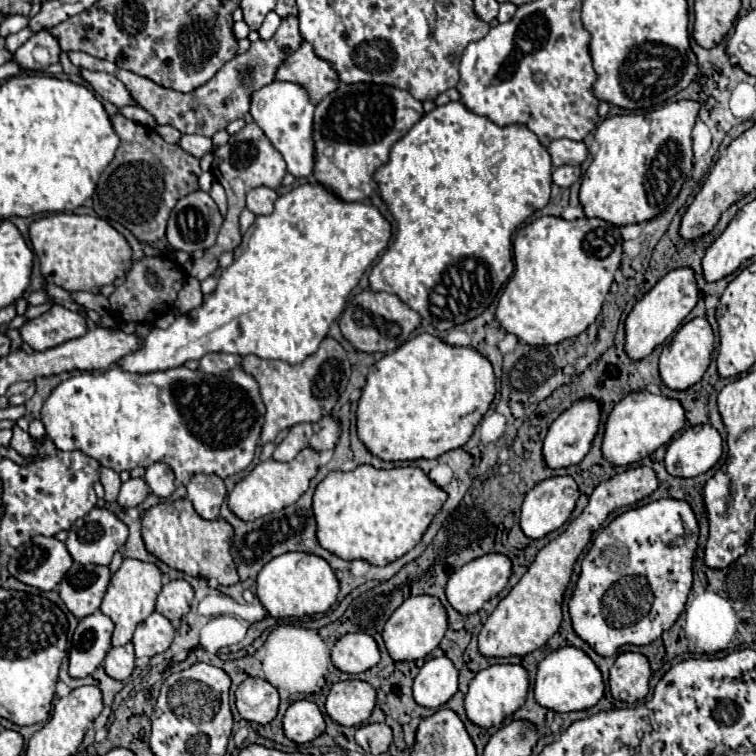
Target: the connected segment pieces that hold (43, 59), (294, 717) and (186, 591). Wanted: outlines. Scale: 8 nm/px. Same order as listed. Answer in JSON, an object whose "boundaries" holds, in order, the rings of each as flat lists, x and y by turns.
{"boundaries":[[[39,31,13,53,13,61,25,71,43,71,57,63,59,55,61,49,57,37,53,37,49,31]],[[295,701,283,717,285,735,295,743,309,743,325,731,325,719,313,701]],[[183,579,169,581,163,585,163,589,157,597,157,611,161,615,165,615,169,621,177,621,189,613,193,595,195,595,195,591,187,581,183,581]]]}

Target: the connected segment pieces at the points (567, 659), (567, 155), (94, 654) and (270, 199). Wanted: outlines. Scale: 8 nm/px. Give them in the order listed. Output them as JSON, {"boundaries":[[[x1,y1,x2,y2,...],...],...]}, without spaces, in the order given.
{"boundaries":[[[561,647,549,653,541,663,535,679,535,699,553,711,581,711,593,707,603,697,603,677,589,655,577,647]],[[557,139,549,145,549,155,553,165,581,165,587,159,587,147,583,141,571,139]],[[95,611,79,621,69,651,71,677,87,677,103,663,107,651,111,649,113,629,115,623,101,611]],[[255,187,247,193,247,209,251,209,255,215,271,215,275,199,277,199,277,193,273,189]]]}

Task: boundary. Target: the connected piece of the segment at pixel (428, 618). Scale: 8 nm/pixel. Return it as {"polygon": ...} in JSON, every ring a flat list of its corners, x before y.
{"polygon":[[417,595,405,599,403,605,395,609,395,613,387,619,383,627,383,641,387,645,389,655,395,661,413,661,429,655,441,643,445,631,447,631,447,611,441,605,441,601,431,595]]}

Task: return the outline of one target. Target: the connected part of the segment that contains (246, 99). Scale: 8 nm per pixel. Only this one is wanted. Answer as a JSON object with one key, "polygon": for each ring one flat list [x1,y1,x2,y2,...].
{"polygon":[[289,15,289,17,285,17,281,21,279,29,275,31,275,35,271,39,267,39,267,41,257,39,255,43,251,43,251,47,243,55,235,55,231,61,227,61,221,67,221,71,217,71,217,75,211,81,207,81,205,85,197,87,191,93,179,93,175,89,165,89,165,87,153,83,147,77,141,77,137,73,125,71,125,69,115,69,115,63,91,57,91,55,81,53,81,51,71,51,69,59,71,59,73,65,77,65,81,69,105,71,105,73,111,73,117,79,121,79,125,83,125,87,131,91,131,95,135,95,135,101,145,111,149,111,159,125,173,125,181,133,197,133,197,135,213,137,217,131,225,129,231,121,243,119,249,113,251,95,255,91,263,89,265,85,269,85,275,79,275,73,277,73,279,65,293,51,297,51,301,43,303,43,303,35,299,33,297,17]]}

